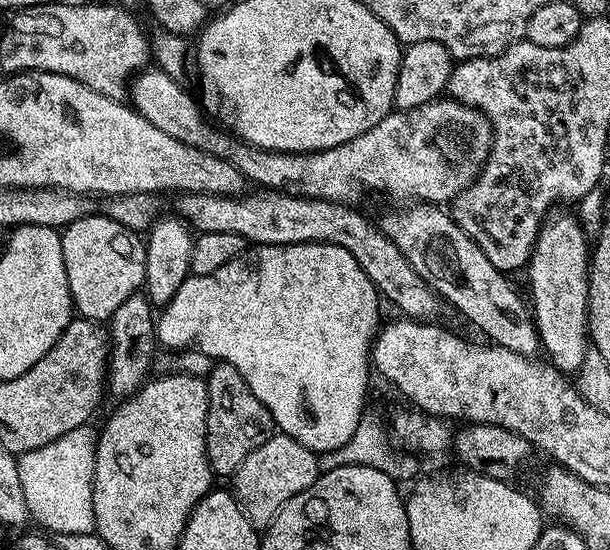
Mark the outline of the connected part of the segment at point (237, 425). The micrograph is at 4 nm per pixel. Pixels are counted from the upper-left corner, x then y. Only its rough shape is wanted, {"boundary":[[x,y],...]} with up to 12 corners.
{"boundary":[[218,361],[205,378],[205,451],[231,476],[275,433],[239,368]]}

